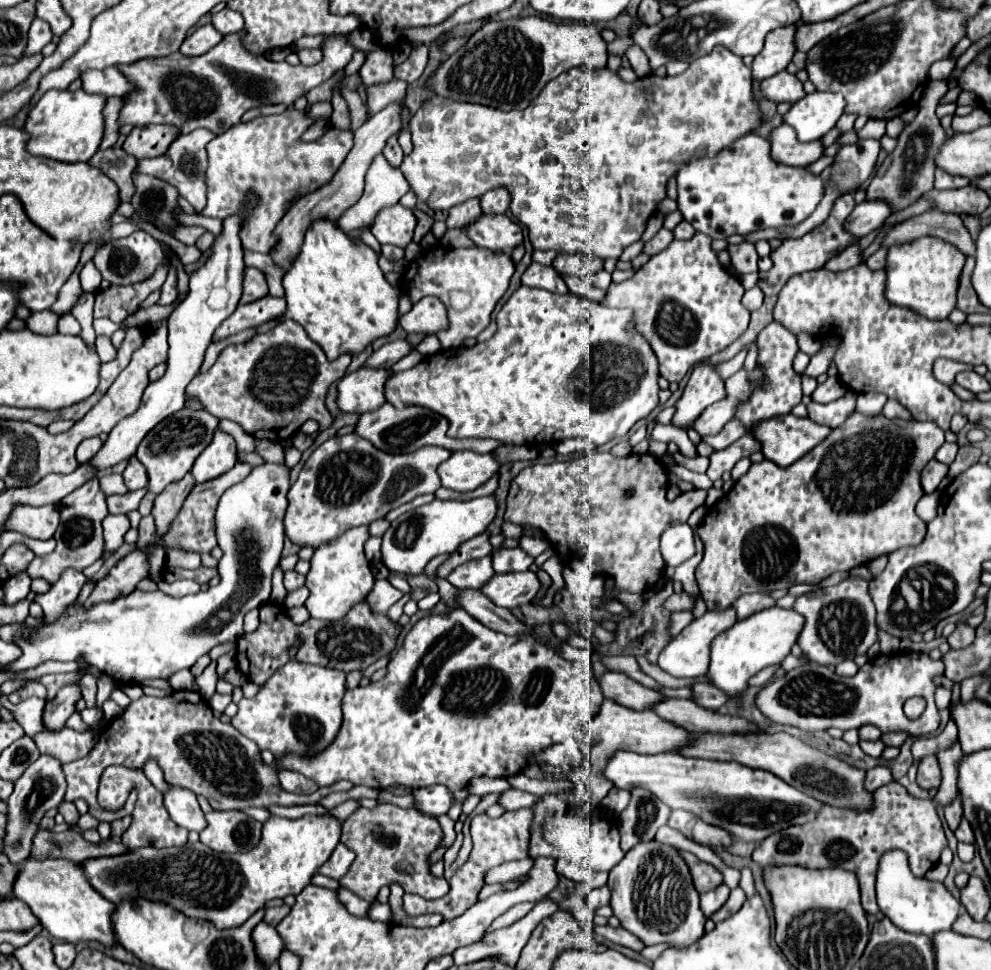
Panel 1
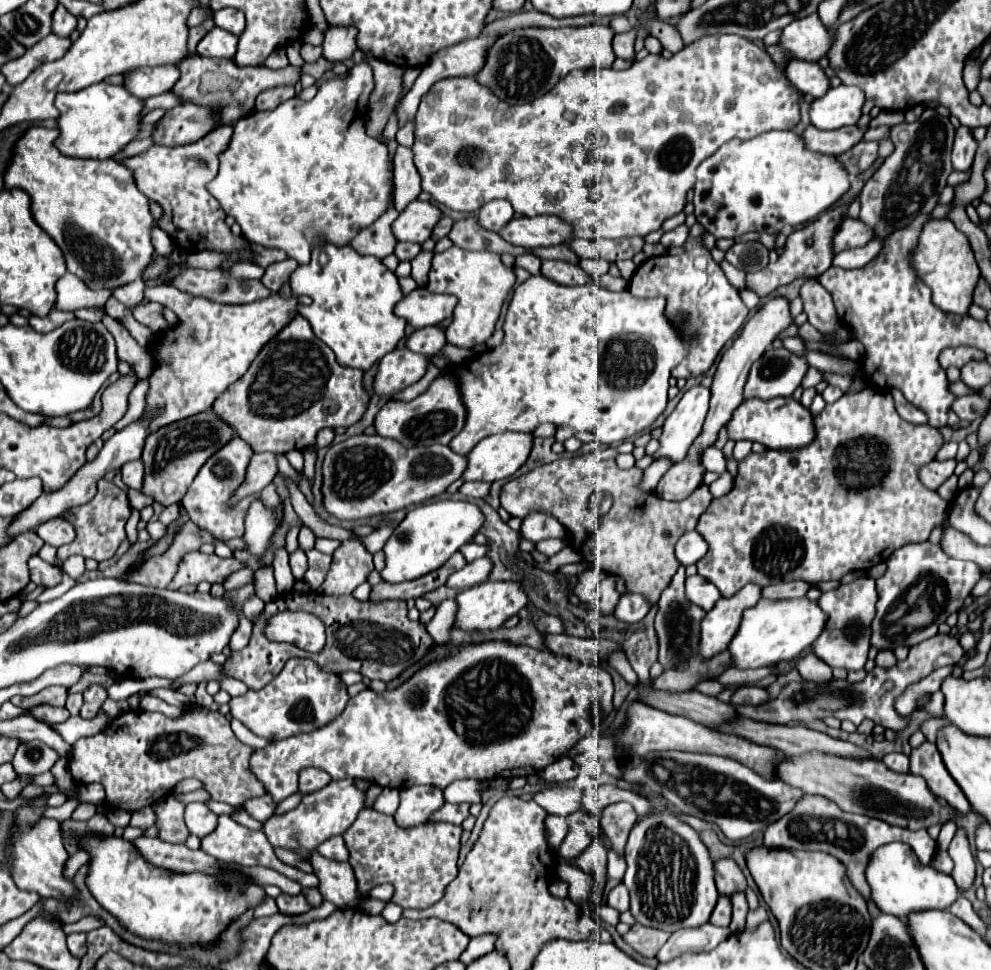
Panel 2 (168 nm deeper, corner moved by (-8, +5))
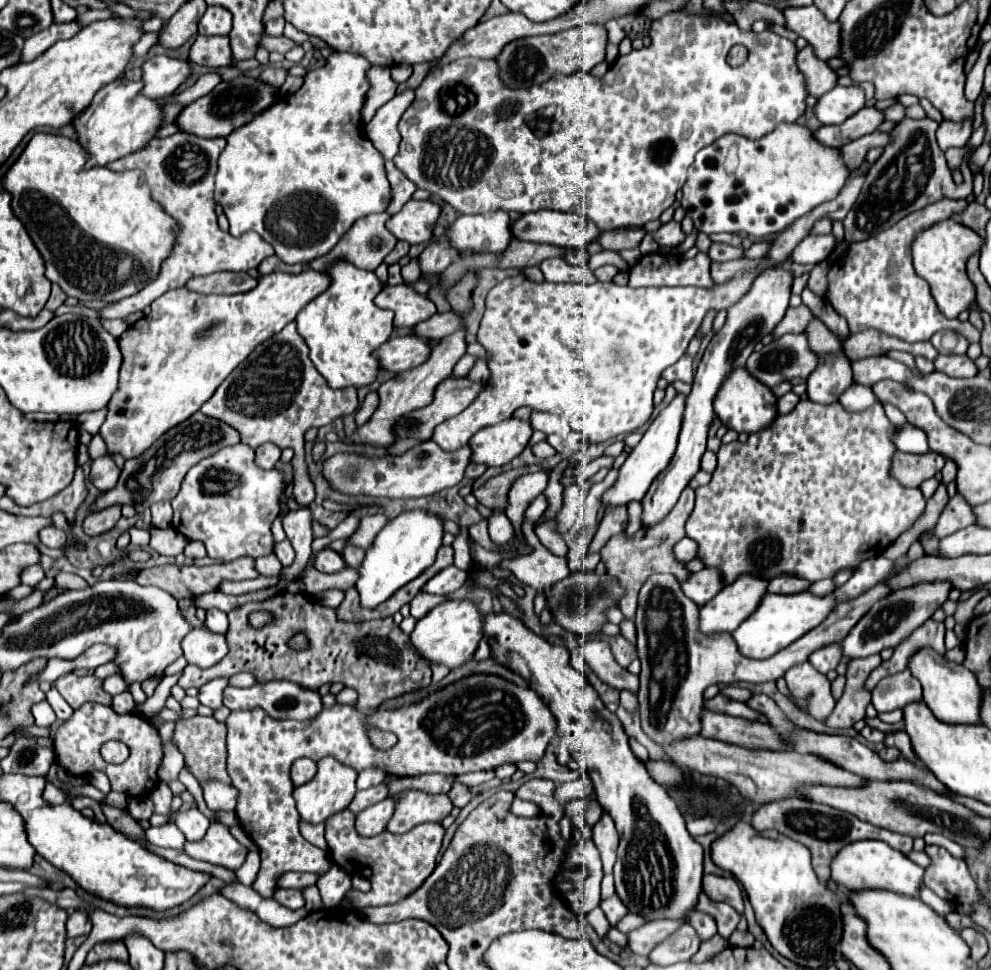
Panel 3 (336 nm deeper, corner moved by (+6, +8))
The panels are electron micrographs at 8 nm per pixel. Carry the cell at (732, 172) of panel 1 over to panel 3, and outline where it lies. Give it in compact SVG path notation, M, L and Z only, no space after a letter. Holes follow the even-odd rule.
M782 123L762 139L752 141L742 135L724 135L722 139L698 151L694 163L690 165L686 185L682 187L682 207L686 209L686 215L692 217L694 227L706 235L728 231L762 239L784 231L794 219L810 213L820 203L832 201L848 177L850 171L842 161L840 149L822 145L804 125Z

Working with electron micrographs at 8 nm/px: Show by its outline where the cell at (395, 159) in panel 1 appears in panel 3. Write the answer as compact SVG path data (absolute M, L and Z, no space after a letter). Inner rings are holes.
M386 161L386 171L388 171L388 181L392 187L392 201L390 207L386 209L388 215L396 215L404 203L412 199L412 193L416 191L416 185L402 173L392 161Z

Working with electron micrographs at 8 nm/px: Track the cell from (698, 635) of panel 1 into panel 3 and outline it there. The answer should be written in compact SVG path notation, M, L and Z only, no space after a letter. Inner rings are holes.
M748 573L740 575L734 583L726 585L712 601L708 601L704 607L700 607L700 631L704 631L704 633L718 633L718 631L732 633L744 619L748 619L756 611L766 589L768 589L766 579L762 579L758 575L748 575Z

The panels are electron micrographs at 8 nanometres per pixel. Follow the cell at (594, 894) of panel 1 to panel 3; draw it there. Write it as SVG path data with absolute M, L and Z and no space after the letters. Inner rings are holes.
M612 895L610 899L602 901L602 903L600 903L600 909L604 911L604 915L606 915L606 919L610 921L612 927L628 913L628 909L626 909L624 903L618 899L618 895Z

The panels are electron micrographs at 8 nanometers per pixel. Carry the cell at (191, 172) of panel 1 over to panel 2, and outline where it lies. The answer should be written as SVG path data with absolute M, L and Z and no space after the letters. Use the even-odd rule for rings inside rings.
M218 126L218 128L210 130L204 138L200 138L192 144L176 146L176 148L152 146L148 152L124 160L124 164L132 170L140 192L148 194L148 198L156 200L164 208L164 214L162 214L162 220L158 226L176 242L176 246L180 246L186 252L200 252L206 248L228 252L228 250L238 250L238 248L248 246L258 252L254 262L260 264L262 268L266 268L270 262L284 260L286 254L282 250L268 250L268 248L262 248L256 244L246 244L244 240L234 238L230 228L224 224L224 218L226 218L224 210L220 208L216 198L212 198L212 194L208 194L208 190L204 186L212 178L208 172L210 160L214 160L216 154L220 154L220 150L224 150L224 146L228 146L230 136L232 136L232 126Z

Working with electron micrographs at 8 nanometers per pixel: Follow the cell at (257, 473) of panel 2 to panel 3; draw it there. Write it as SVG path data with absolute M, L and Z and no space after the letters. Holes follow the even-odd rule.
M264 443L256 449L256 463L262 467L262 469L274 469L274 465L278 463L282 455L282 449L274 443Z

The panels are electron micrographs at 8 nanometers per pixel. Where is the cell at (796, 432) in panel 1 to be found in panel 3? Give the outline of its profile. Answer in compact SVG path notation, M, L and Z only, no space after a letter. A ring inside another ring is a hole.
M738 367L736 371L732 371L732 375L728 375L724 379L724 383L718 389L718 395L714 397L714 413L720 417L720 421L728 429L734 429L738 433L760 431L762 427L768 427L778 415L776 413L776 397L770 391L770 387L766 387L756 377L752 377L746 371L746 367Z

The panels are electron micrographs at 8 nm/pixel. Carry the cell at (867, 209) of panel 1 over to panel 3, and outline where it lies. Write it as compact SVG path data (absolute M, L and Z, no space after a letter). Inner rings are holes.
M808 235L798 247L790 253L792 263L800 265L816 265L824 261L834 247L834 235Z

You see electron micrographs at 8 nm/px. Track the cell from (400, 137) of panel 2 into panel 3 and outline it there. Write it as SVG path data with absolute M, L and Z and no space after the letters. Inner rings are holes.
M406 89L404 93L398 93L386 105L382 105L372 117L372 121L366 123L364 127L366 137L374 143L374 147L380 151L380 155L386 161L394 159L394 155L398 153L398 143L400 143L398 121L412 101L414 101L414 89Z

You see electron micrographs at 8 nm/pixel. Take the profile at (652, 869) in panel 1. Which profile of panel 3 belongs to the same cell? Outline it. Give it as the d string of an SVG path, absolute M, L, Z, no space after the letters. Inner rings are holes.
M488 613L482 619L482 633L488 639L490 645L490 657L510 671L518 673L526 679L528 687L540 695L540 699L548 705L552 711L558 731L560 733L574 733L578 735L580 753L588 765L596 801L602 805L602 809L614 819L616 829L620 833L620 847L618 847L618 861L614 865L614 881L616 881L616 893L620 901L628 907L630 913L644 915L644 919L686 919L698 901L698 895L702 891L702 847L690 837L686 831L686 821L676 807L674 799L668 795L666 787L658 785L646 771L644 763L634 757L628 745L628 735L622 729L620 719L610 713L604 703L600 701L594 687L588 683L586 677L582 677L572 665L570 665L570 653L566 647L550 645L540 635L532 633L518 617L512 617L508 613Z

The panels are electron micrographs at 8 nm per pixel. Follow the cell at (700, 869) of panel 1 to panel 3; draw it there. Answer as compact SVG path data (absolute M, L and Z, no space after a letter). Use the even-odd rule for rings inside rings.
M704 875L702 891L714 899L732 905L738 913L744 913L744 899L740 883L734 877L718 877L718 875Z

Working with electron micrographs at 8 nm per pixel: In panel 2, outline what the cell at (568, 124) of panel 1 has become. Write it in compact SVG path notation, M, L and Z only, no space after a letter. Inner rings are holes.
M728 34L720 38L702 38L692 46L684 46L670 60L666 60L660 54L648 54L644 60L636 60L628 70L620 70L620 72L612 68L572 70L548 94L524 106L508 106L506 102L500 102L500 98L496 98L486 86L480 86L474 80L474 76L440 80L420 102L414 120L416 142L412 146L412 152L414 152L414 166L418 168L422 178L422 190L428 192L436 202L448 206L450 210L478 212L480 206L484 206L484 202L490 202L494 198L506 198L514 206L514 210L522 216L546 214L546 216L562 218L566 224L572 226L574 238L586 238L586 240L598 240L598 238L618 240L630 236L644 238L646 234L660 230L666 218L682 212L686 204L686 192L694 186L694 172L698 164L708 156L712 156L722 144L734 138L750 140L770 130L792 130L798 124L798 120L800 120L798 90L788 84L784 76L784 68L774 64L762 46L754 42L744 42L744 38Z

